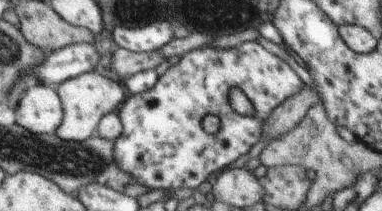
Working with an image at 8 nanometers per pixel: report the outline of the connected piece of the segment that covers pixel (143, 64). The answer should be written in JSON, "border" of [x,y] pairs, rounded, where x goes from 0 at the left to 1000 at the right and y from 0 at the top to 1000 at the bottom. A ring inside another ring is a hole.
{"border":[[[312,227],[293,261],[296,327],[312,355],[312,384],[327,384],[338,360],[380,332],[406,332],[435,270],[421,237],[393,246],[351,246],[332,227]]]}

